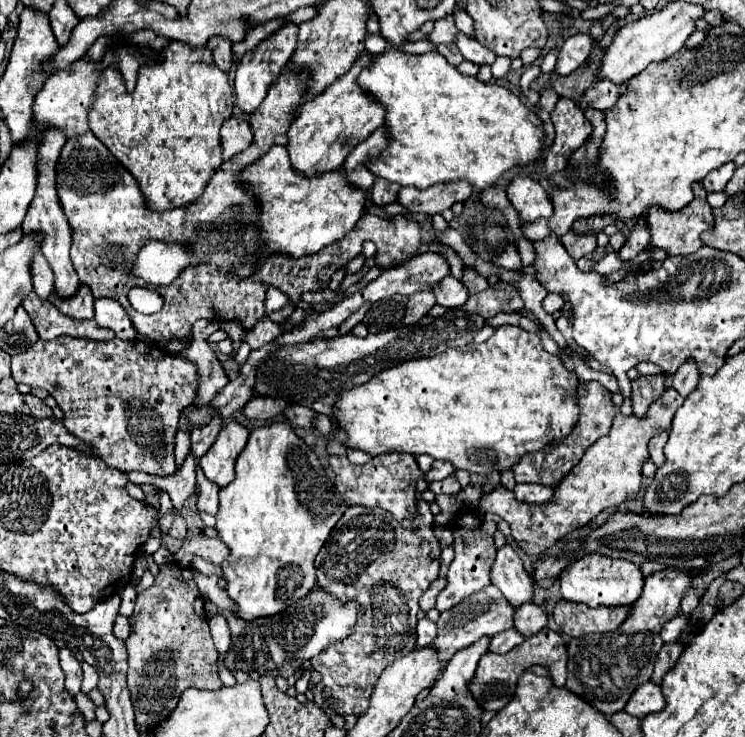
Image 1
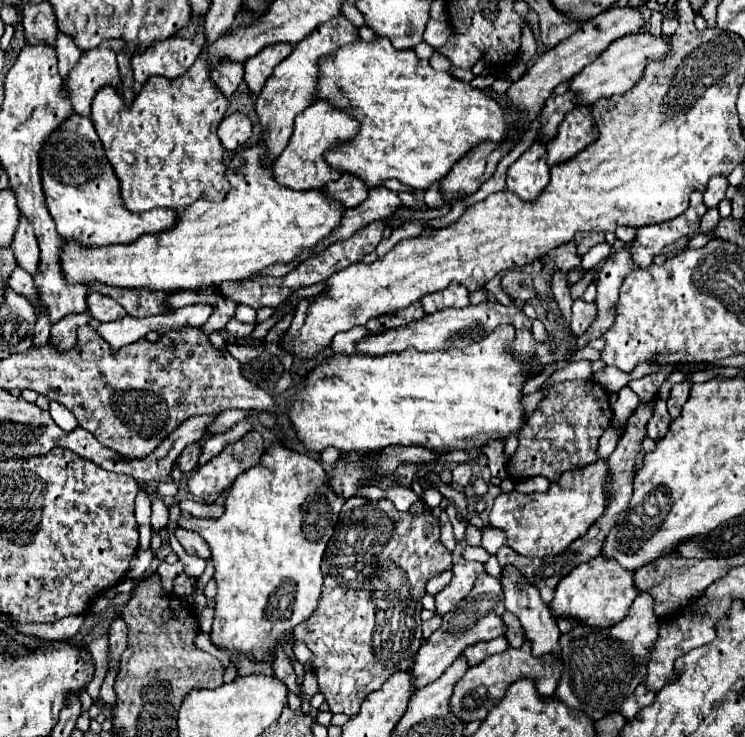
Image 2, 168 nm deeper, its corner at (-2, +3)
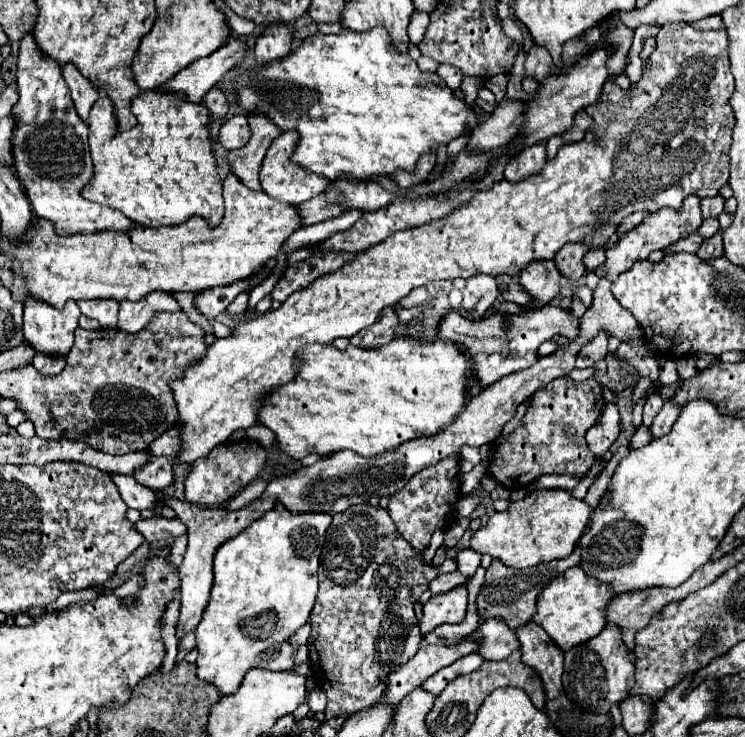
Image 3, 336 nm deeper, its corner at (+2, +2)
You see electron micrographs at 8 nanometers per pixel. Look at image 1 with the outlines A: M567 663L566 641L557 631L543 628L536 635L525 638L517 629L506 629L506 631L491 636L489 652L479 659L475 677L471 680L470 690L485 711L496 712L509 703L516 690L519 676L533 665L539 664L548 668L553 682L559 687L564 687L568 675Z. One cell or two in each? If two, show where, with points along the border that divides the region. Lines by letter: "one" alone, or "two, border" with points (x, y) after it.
A: two, border (525, 640), (512, 646), (505, 652), (489, 651)

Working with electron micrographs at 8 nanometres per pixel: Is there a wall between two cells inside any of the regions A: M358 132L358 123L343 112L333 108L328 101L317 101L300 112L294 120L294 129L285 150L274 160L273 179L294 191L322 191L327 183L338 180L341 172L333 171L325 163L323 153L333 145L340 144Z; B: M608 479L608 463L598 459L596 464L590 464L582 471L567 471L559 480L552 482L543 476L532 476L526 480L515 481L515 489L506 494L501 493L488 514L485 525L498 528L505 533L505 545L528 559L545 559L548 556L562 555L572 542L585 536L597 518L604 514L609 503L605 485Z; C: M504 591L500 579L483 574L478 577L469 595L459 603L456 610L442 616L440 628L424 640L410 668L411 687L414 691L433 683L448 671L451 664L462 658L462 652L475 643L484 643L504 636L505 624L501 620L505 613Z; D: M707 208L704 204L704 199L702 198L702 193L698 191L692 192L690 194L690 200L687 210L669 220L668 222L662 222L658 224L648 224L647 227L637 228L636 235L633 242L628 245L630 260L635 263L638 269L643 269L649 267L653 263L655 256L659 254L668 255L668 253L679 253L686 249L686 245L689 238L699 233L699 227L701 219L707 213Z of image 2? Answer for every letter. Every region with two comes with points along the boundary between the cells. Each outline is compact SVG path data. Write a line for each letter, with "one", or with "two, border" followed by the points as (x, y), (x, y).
A: one
B: two, border (551, 483), (545, 491), (523, 493), (514, 490)
C: one
D: one

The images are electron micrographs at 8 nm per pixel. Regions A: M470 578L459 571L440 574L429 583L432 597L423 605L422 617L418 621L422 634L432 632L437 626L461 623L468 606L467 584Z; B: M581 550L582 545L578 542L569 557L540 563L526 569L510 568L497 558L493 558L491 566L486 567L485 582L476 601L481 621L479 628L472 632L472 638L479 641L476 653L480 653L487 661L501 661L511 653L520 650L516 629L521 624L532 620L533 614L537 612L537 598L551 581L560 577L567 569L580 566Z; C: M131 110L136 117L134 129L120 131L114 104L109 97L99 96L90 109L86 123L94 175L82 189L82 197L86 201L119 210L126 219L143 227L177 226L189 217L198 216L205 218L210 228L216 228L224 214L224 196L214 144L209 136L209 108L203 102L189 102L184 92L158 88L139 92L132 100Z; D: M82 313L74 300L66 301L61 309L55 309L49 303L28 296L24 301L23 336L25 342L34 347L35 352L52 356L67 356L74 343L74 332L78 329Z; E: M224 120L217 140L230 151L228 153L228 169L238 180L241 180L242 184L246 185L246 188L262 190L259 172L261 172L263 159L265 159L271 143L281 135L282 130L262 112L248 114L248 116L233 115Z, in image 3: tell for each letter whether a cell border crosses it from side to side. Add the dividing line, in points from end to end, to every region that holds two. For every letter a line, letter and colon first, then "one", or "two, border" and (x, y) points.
A: two, border (465, 584), (459, 584), (445, 592), (432, 594)
B: two, border (481, 621), (491, 616), (500, 617), (515, 630)
C: one
D: one
E: two, border (248, 116), (247, 122), (250, 137), (243, 146), (230, 152)

